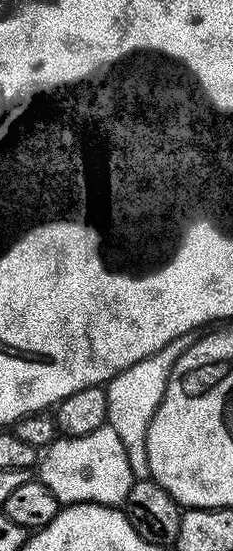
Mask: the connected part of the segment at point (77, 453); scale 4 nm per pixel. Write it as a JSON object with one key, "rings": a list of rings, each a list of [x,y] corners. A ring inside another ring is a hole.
{"rings":[[[109,425],[84,433],[84,437],[58,437],[41,452],[36,467],[37,478],[57,497],[59,504],[105,503],[125,504],[128,489],[134,484],[134,474],[128,465],[124,445]]]}

